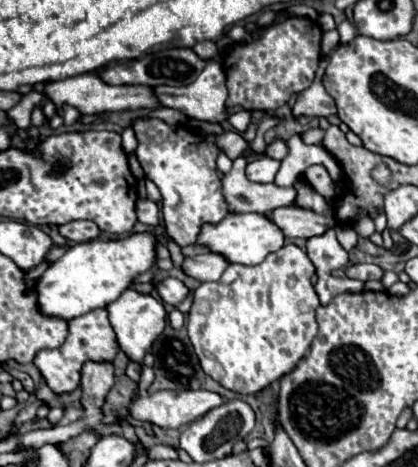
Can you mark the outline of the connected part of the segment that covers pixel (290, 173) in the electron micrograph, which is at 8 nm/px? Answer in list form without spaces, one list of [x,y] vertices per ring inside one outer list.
[[[293,135],[287,141],[287,145],[289,145],[289,155],[281,161],[281,167],[273,181],[275,185],[291,187],[297,181],[299,173],[313,163],[321,163],[323,167],[327,167],[327,171],[331,173],[331,179],[335,183],[343,177],[343,169],[339,167],[335,157],[331,157],[331,153],[327,153],[327,149],[317,147],[317,145],[305,145],[299,135]]]

